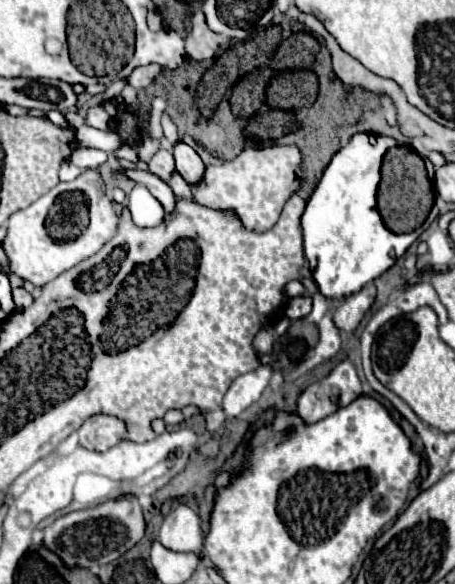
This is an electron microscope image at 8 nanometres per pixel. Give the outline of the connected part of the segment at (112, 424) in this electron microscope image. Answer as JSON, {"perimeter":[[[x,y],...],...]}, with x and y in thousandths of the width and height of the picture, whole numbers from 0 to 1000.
{"perimeter":[[[231,709],[200,712],[169,736],[174,760],[204,774],[231,774],[231,771],[248,767],[257,757],[266,757],[275,750],[275,740],[279,740],[279,733],[275,733],[270,719],[231,712]]]}

